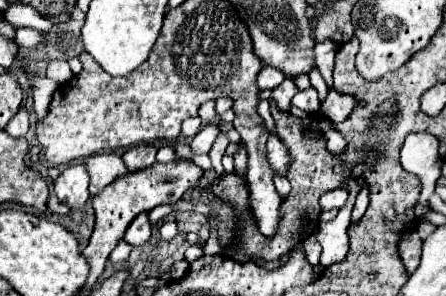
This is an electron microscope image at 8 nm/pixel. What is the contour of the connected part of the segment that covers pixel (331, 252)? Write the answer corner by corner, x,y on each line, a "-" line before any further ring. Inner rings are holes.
348,180
348,192
350,198
344,208
340,208
338,216
332,222
320,222
316,230
316,238
322,244
322,256
320,256
320,266
332,266
334,262
340,262
346,258
348,248
350,248
350,238
348,238
348,226
350,226
350,212
354,206
354,198
360,190
360,184
356,180

